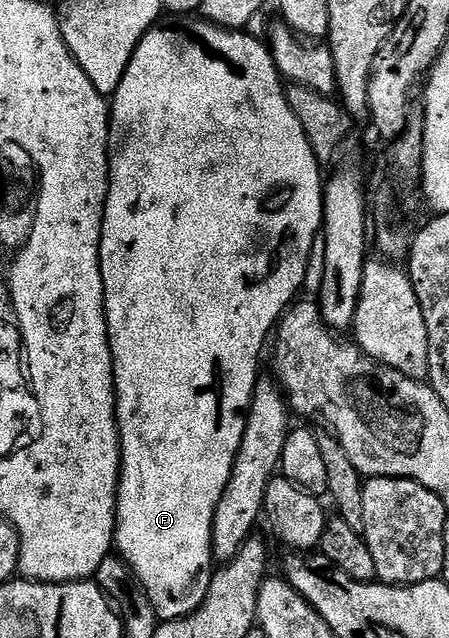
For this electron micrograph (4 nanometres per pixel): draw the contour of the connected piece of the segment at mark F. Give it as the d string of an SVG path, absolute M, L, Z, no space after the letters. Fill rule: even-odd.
M176 17L176 18L173 18L173 19L172 19L172 20L171 20L171 21L172 21L172 22L173 22L173 23L164 23L164 22L161 22L161 23L160 23L160 24L159 24L159 25L157 25L157 26L155 26L155 27L151 27L151 29L149 29L149 31L147 31L147 32L146 32L146 33L145 33L145 34L144 34L144 36L143 36L143 37L142 37L142 41L141 41L141 42L140 42L140 44L139 44L139 45L137 45L137 47L136 47L136 51L135 51L135 53L134 53L134 54L133 54L133 55L132 55L132 60L131 60L131 61L130 61L130 65L129 65L129 66L128 66L128 68L127 68L127 69L126 69L126 73L125 73L125 74L124 74L124 76L123 76L123 77L122 77L122 85L118 85L118 89L117 89L117 90L116 90L116 93L115 93L115 95L113 95L113 96L111 96L111 99L110 99L110 118L109 118L109 120L108 120L108 196L107 196L107 197L106 197L106 201L105 201L105 202L104 202L104 220L103 220L103 221L102 221L102 233L101 233L101 234L100 234L100 272L101 272L101 273L102 273L102 285L103 285L103 286L104 286L104 316L105 316L105 317L106 317L106 325L107 325L107 326L108 326L108 344L109 344L109 345L110 345L110 349L111 349L111 350L112 350L112 372L113 372L113 373L114 373L114 377L115 377L115 378L116 378L116 385L115 385L115 388L114 388L114 390L115 390L115 392L116 392L116 425L117 425L117 427L119 427L119 428L120 428L120 484L119 484L119 485L118 485L118 489L117 489L117 490L116 490L116 538L115 538L115 540L114 540L114 547L115 547L115 550L116 550L116 551L117 551L117 552L118 552L118 555L119 555L119 558L121 558L121 559L123 559L123 560L124 560L124 562L125 562L125 563L127 563L127 565L128 565L128 569L129 569L129 571L131 571L131 572L132 572L132 574L133 574L133 576L134 576L134 579L135 579L135 582L136 582L136 583L137 583L137 584L138 584L138 586L139 586L139 588L140 588L140 590L141 590L141 591L143 591L143 592L144 592L144 595L145 595L145 597L147 597L147 598L148 598L148 600L149 600L149 601L150 601L150 605L151 605L151 606L152 606L152 608L153 608L153 609L155 609L155 610L156 610L156 614L157 614L157 616L159 616L159 618L160 618L160 619L161 619L161 620L164 620L164 621L167 621L167 620L170 620L170 619L185 619L185 618L186 618L186 617L187 617L187 615L192 615L192 614L193 614L193 613L195 613L195 612L196 612L196 611L197 611L197 610L198 610L198 609L199 609L199 607L200 607L200 606L201 606L201 605L202 605L202 601L203 601L203 600L204 600L204 598L205 598L205 597L206 597L206 593L207 593L207 592L208 592L208 581L209 581L209 578L210 578L210 576L211 576L211 575L212 575L212 574L213 574L213 571L214 571L214 560L213 560L213 557L212 557L212 522L213 522L213 521L214 521L214 509L215 509L215 508L216 508L216 506L217 506L217 505L218 505L218 501L219 501L219 500L220 500L220 498L221 498L221 497L222 497L222 489L226 489L226 481L230 481L230 473L231 473L231 472L232 472L232 466L233 466L233 465L234 465L234 461L235 461L235 460L236 460L236 454L237 454L237 453L238 453L238 449L239 449L239 448L240 448L240 446L241 446L241 445L242 445L242 437L243 437L243 436L244 436L244 430L245 430L245 429L246 429L246 425L247 425L247 424L248 424L248 410L250 410L250 409L251 409L251 408L252 408L252 394L254 394L254 393L255 393L255 392L256 392L256 384L257 384L257 382L258 382L258 376L256 376L256 374L258 374L258 373L259 373L259 371L260 371L260 354L262 354L262 353L263 353L263 351L264 351L264 342L266 342L266 341L267 341L267 339L268 339L268 342L269 342L269 339L270 339L270 336L271 336L271 335L272 335L272 334L273 334L273 331L274 331L274 328L275 328L275 327L276 327L276 326L277 326L277 324L279 324L279 322L280 322L280 320L281 320L281 318L282 318L282 316L283 316L283 315L284 315L284 314L285 314L285 312L287 312L287 311L288 311L288 310L289 310L289 308L291 308L291 307L292 307L292 306L293 306L293 303L294 303L294 300L295 300L295 299L296 299L296 298L297 298L297 296L296 296L296 297L295 297L295 295L296 295L296 294L298 294L298 293L300 293L300 294L301 294L301 291L302 291L302 288L303 288L303 286L304 286L304 278L305 278L305 277L306 277L306 273L307 273L307 263L308 263L308 262L309 262L309 261L310 261L310 253L311 253L311 252L312 252L312 250L313 250L313 249L314 249L314 241L315 241L315 240L316 240L316 239L317 239L317 238L318 238L318 236L319 236L319 235L320 235L320 234L321 234L321 231L322 231L322 228L323 228L323 225L324 225L324 184L325 184L325 180L324 180L324 179L323 179L323 178L322 178L322 175L321 175L321 179L320 179L320 171L322 171L322 165L321 165L321 164L320 164L320 163L319 163L319 161L318 161L318 160L317 160L317 159L316 159L316 154L315 154L315 153L314 153L314 149L310 149L310 141L306 141L306 133L305 133L305 132L304 132L304 130L303 130L303 129L302 129L302 124L300 124L300 123L299 123L299 122L298 122L298 117L294 117L294 109L290 109L290 105L289 105L289 104L288 104L288 96L287 96L287 94L286 94L286 87L285 87L285 84L284 84L284 83L283 83L283 82L282 82L282 80L281 80L281 78L280 78L280 74L279 74L279 73L278 73L278 69L277 69L277 68L276 68L276 66L275 66L275 65L274 65L274 61L273 61L273 60L272 60L272 53L271 53L271 50L269 50L269 48L268 48L268 47L267 47L267 46L265 46L265 44L264 44L264 47L263 47L263 45L262 45L262 44L260 44L260 43L259 43L259 41L258 41L258 40L256 40L256 39L255 39L255 37L254 37L254 36L252 36L252 35L244 35L244 34L248 34L248 33L245 33L245 32L244 32L244 31L243 31L243 30L240 30L240 29L229 29L229 28L227 28L227 27L220 27L220 26L218 26L218 24L216 24L216 23L209 23L209 22L208 22L208 20L207 20L207 19L205 19L205 18L203 18L203 17Z

